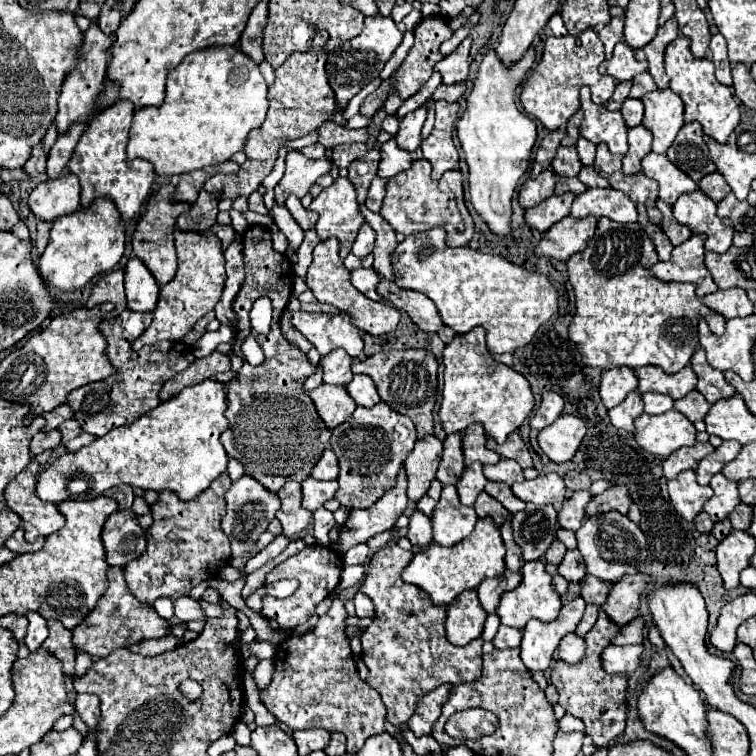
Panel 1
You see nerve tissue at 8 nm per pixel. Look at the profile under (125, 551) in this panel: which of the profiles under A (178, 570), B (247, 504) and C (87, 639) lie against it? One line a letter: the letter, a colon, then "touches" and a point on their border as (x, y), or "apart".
A: touches (141, 553)
B: apart
C: touches (116, 566)

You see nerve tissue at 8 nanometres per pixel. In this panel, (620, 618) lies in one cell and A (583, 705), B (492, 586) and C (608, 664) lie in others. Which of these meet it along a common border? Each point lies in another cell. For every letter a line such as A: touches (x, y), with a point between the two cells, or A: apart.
A: touches (609, 618)
B: apart
C: apart

